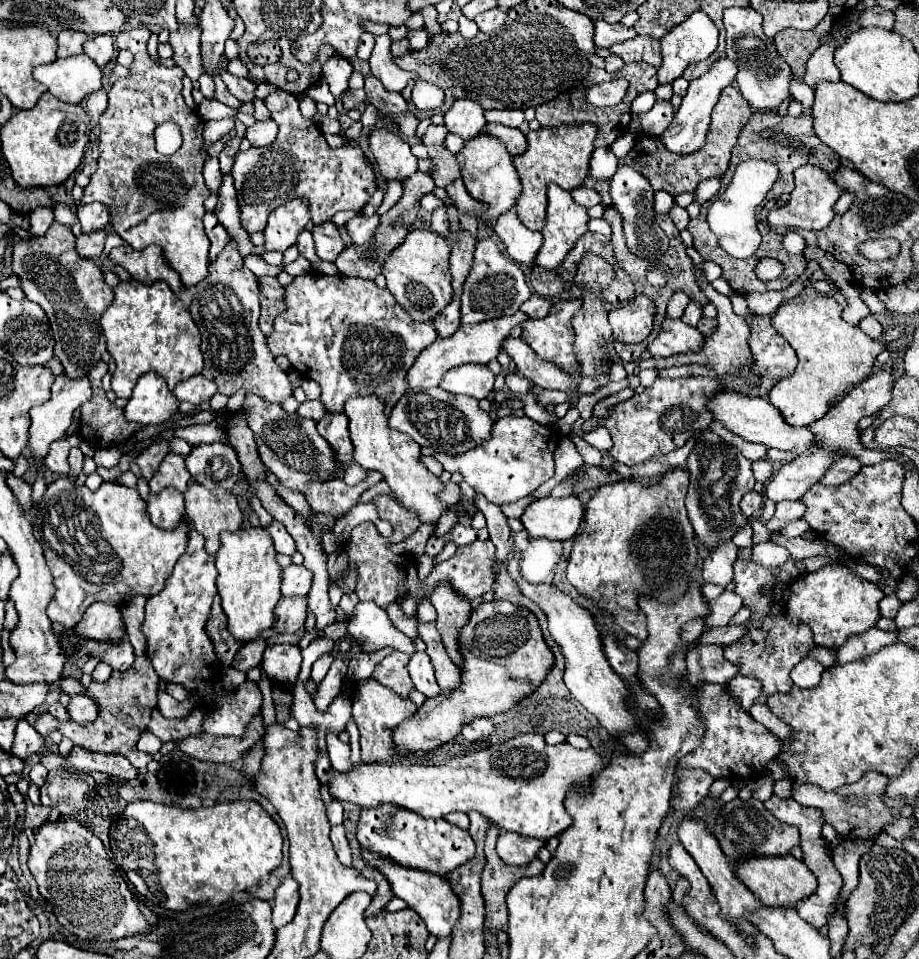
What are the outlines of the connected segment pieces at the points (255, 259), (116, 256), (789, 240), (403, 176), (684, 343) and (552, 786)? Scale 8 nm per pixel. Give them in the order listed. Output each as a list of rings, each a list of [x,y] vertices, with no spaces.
[[[249,254],[243,260],[245,260],[245,266],[251,268],[259,278],[263,278],[263,276],[277,276],[279,272],[283,272],[281,264],[279,266],[269,266],[259,254]]]
[[[123,244],[109,252],[109,260],[113,266],[125,268],[133,276],[133,280],[141,284],[153,284],[155,280],[165,280],[175,294],[183,290],[179,276],[167,266],[159,246],[133,250],[129,244]]]
[[[797,232],[785,234],[785,250],[787,252],[803,252],[803,248],[805,248],[805,240],[801,234],[797,234]]]
[[[375,128],[369,136],[369,146],[385,182],[405,182],[417,172],[417,158],[411,154],[409,144],[399,134],[385,128]]]
[[[665,316],[661,332],[653,342],[649,342],[647,352],[651,352],[655,358],[667,358],[679,352],[697,352],[703,344],[703,334],[685,324],[681,318],[669,318]]]
[[[519,734],[503,744],[491,744],[465,756],[455,756],[445,764],[361,764],[349,772],[337,772],[327,752],[317,750],[317,754],[317,778],[341,802],[353,802],[361,808],[395,804],[423,818],[443,818],[449,812],[477,810],[499,828],[541,840],[561,834],[571,824],[563,806],[569,786],[587,786],[589,776],[603,768],[603,760],[593,748],[577,750],[567,742],[549,746],[541,734]]]

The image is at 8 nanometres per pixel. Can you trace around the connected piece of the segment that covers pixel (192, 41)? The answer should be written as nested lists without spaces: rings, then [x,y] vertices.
[[[179,22],[179,28],[175,32],[171,32],[171,36],[169,36],[169,44],[175,50],[173,60],[177,62],[177,66],[181,66],[185,70],[185,74],[193,82],[197,82],[197,78],[203,74],[201,54],[199,54],[199,36],[201,36],[199,24],[187,26],[181,22]]]

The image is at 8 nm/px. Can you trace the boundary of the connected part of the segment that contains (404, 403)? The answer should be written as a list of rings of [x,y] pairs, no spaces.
[[[433,388],[421,392],[407,390],[401,402],[397,402],[397,406],[391,410],[389,426],[411,436],[415,442],[419,442],[419,446],[433,446],[439,452],[461,454],[489,438],[493,420],[487,412],[479,408],[479,402],[475,398],[447,394],[441,388]]]

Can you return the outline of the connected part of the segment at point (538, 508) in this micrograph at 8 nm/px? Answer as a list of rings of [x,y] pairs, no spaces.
[[[577,496],[541,498],[531,502],[521,522],[529,536],[549,540],[569,540],[575,536],[583,516],[583,506]]]

